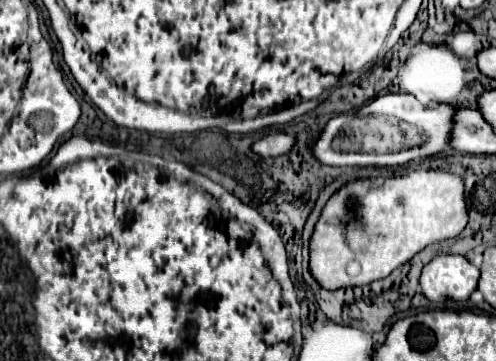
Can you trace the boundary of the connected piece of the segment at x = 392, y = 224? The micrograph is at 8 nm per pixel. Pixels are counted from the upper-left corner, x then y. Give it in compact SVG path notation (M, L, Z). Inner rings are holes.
M412 171L404 177L358 179L344 185L324 207L310 239L310 271L324 289L356 287L388 277L430 243L456 237L466 225L466 197L462 181L446 171Z

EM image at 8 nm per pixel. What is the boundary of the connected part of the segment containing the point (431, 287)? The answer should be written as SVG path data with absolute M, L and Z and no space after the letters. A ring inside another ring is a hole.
M462 255L434 257L420 277L420 287L430 301L466 301L478 285L480 271Z

